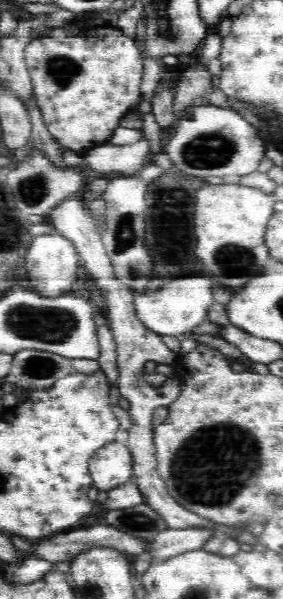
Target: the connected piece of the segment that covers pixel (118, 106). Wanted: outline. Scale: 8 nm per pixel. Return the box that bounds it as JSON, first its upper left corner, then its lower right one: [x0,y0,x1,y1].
[23,26,142,154]

